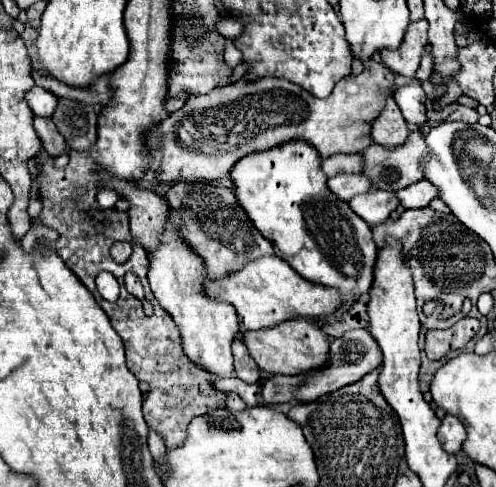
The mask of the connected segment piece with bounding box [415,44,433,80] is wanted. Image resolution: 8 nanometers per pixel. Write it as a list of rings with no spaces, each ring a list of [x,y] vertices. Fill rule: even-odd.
[[[427,44],[425,46],[425,52],[421,56],[421,66],[419,66],[419,70],[417,70],[415,76],[419,80],[427,80],[429,74],[431,74],[431,70],[433,70],[433,54],[431,54],[431,44]]]

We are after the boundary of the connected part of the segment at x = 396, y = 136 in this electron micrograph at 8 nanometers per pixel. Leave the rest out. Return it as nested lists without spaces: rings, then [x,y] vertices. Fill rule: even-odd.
[[[381,90],[381,96],[385,98],[385,106],[379,112],[379,116],[371,122],[371,136],[375,142],[381,142],[385,146],[397,146],[407,140],[409,126],[405,118],[401,116],[399,106],[391,98],[389,90]]]

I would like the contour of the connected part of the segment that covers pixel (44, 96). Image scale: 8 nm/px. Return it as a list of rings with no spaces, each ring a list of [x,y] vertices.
[[[33,86],[25,94],[25,100],[27,100],[29,108],[33,110],[33,114],[41,116],[41,118],[51,118],[55,108],[57,108],[57,96],[41,86]]]

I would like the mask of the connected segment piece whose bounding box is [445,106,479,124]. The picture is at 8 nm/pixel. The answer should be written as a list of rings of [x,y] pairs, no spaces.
[[[459,106],[459,110],[455,110],[453,114],[449,114],[445,120],[447,120],[447,122],[451,122],[451,120],[463,120],[463,122],[471,122],[471,124],[475,124],[475,122],[479,120],[479,114],[477,114],[477,110]]]

